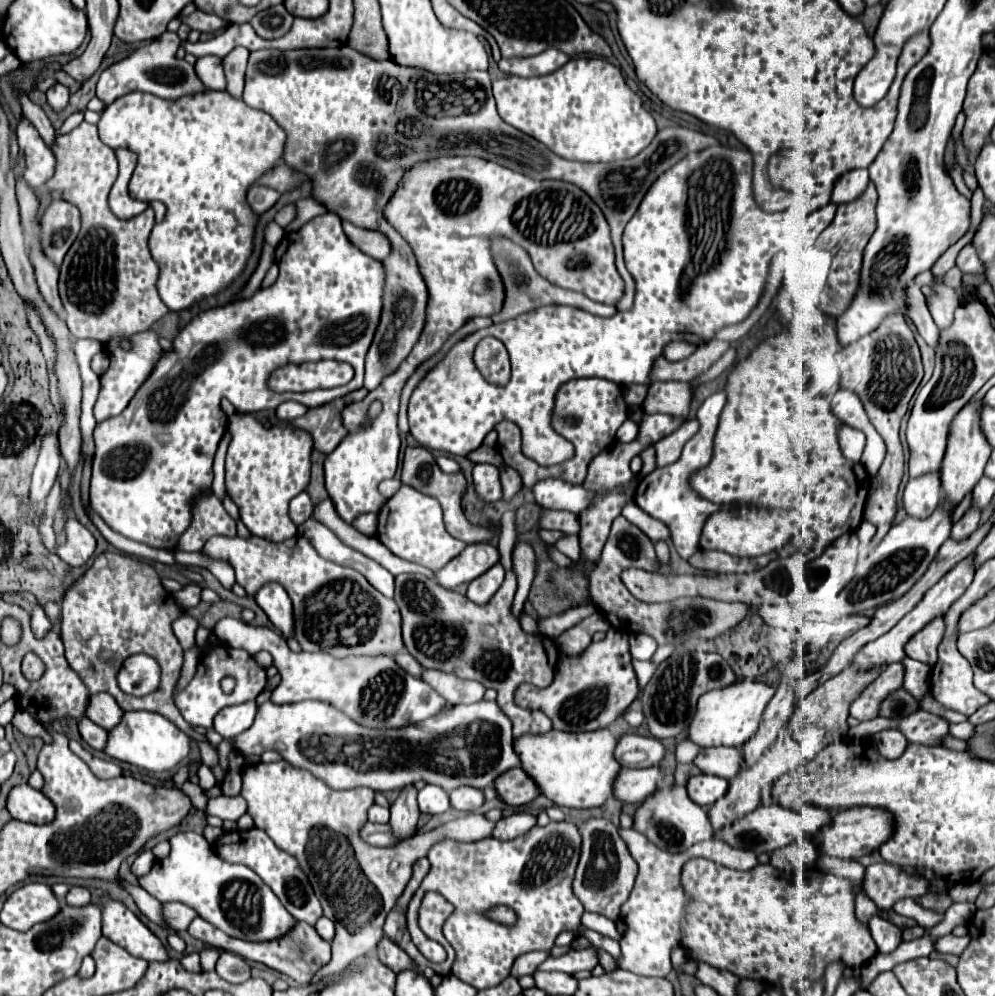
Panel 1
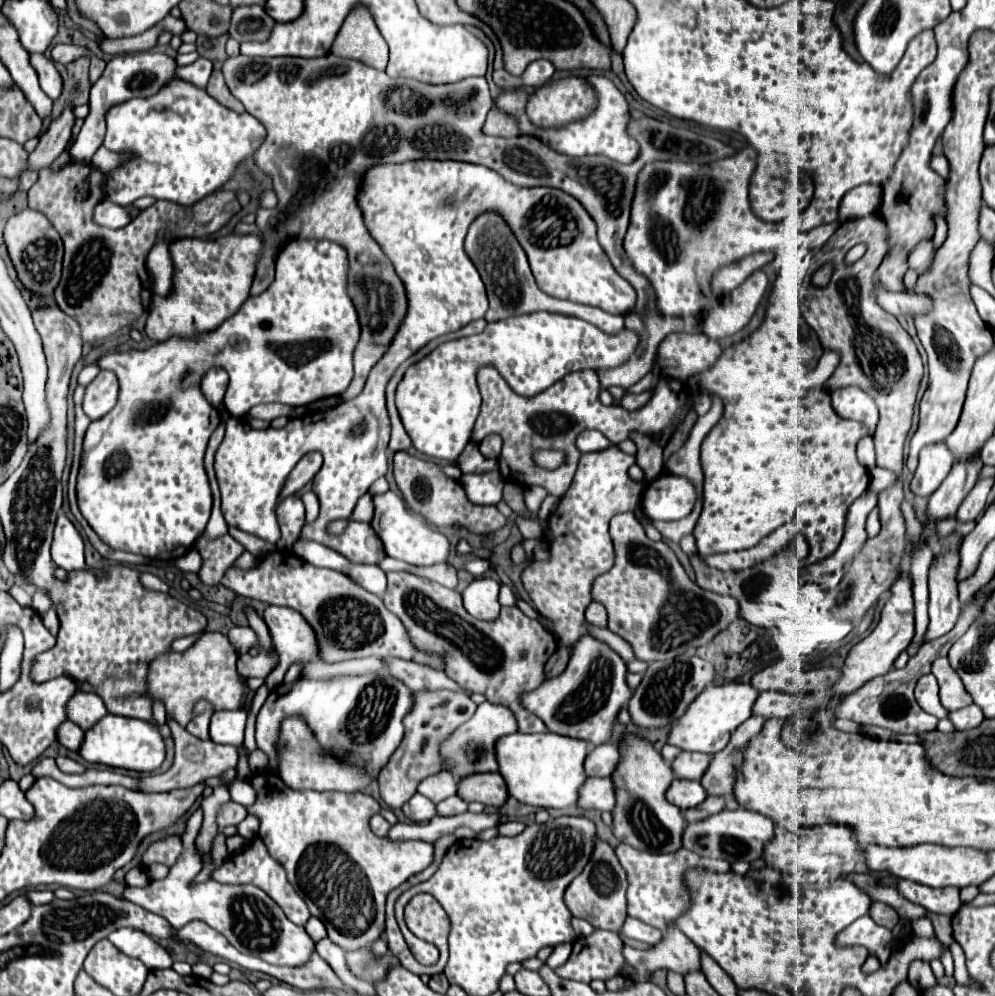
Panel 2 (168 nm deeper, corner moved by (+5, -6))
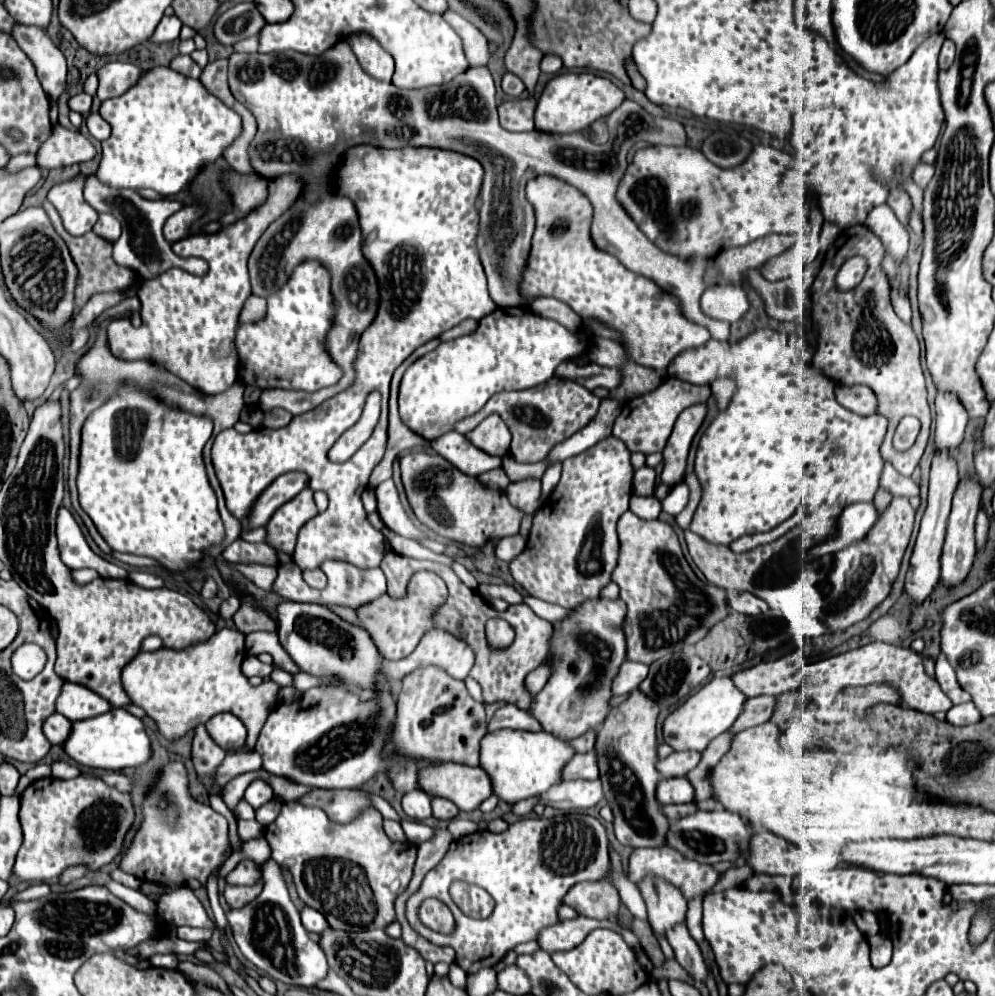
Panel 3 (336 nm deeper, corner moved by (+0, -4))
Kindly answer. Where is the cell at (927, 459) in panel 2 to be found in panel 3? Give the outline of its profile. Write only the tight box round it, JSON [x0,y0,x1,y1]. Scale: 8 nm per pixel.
[936,392,968,450]

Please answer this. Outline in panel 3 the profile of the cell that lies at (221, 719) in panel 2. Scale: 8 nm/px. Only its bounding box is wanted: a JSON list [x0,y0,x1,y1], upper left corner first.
[206,714,246,750]

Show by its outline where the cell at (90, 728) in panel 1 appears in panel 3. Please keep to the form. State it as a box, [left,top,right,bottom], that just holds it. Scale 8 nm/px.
[42,712,70,744]

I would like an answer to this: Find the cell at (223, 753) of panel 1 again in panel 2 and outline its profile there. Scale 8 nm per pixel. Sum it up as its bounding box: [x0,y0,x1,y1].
[123,808,315,966]

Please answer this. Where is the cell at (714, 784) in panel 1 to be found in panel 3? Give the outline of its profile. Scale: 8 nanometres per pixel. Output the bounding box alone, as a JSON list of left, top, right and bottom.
[656,778,694,804]

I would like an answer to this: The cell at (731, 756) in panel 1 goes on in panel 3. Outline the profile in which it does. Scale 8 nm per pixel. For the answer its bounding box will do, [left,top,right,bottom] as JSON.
[656,752,700,778]

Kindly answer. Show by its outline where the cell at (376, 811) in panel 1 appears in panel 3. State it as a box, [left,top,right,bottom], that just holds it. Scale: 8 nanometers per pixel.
[384,820,406,842]

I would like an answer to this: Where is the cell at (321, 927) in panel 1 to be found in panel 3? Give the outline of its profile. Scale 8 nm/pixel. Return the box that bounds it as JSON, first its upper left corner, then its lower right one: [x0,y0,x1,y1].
[300,906,328,934]

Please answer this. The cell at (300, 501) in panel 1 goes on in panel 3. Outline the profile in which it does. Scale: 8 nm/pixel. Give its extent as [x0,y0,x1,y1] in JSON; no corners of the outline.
[266,488,318,554]

